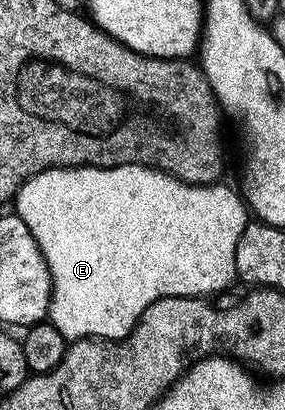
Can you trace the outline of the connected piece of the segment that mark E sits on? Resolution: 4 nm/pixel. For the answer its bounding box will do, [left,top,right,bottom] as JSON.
[16,164,248,341]

